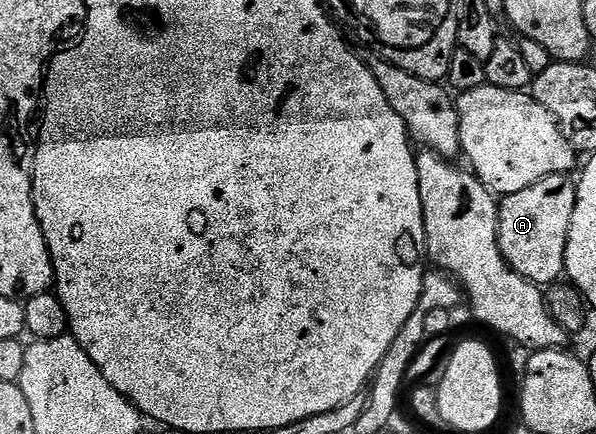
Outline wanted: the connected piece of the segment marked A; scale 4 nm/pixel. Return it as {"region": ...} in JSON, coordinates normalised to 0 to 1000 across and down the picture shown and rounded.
{"region":[[[926,401],[878,433],[878,442],[839,459],[834,560],[842,594],[864,629],[909,664],[930,657],[948,631],[951,544],[958,535],[958,498],[965,498],[966,459],[968,424],[955,401]]]}

